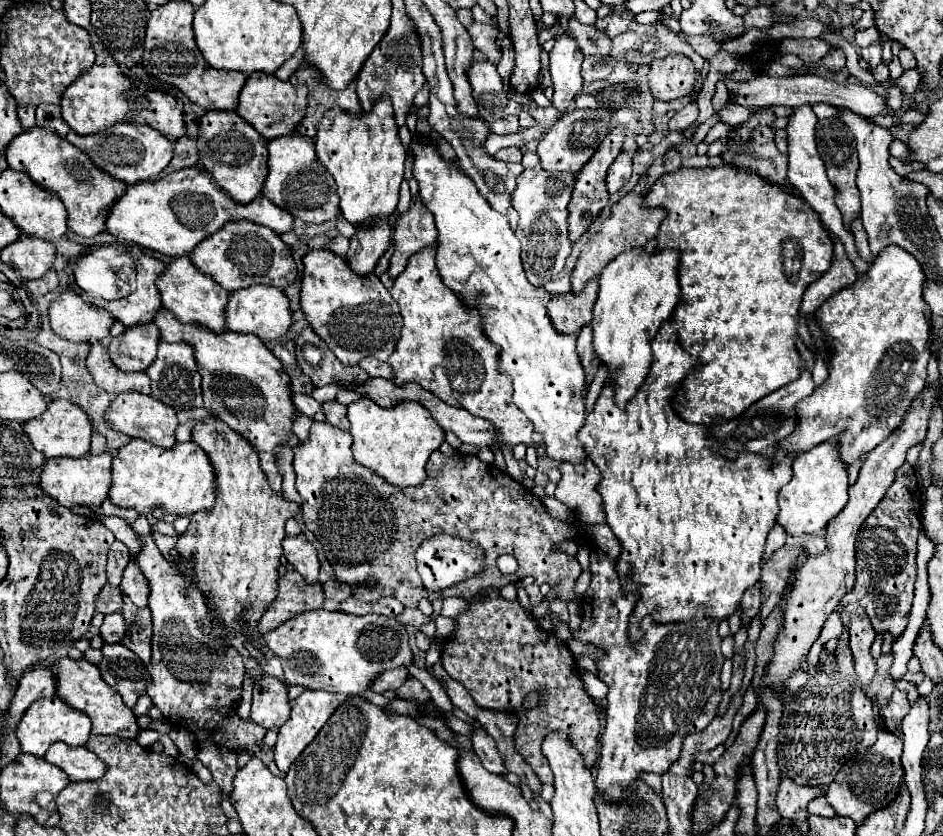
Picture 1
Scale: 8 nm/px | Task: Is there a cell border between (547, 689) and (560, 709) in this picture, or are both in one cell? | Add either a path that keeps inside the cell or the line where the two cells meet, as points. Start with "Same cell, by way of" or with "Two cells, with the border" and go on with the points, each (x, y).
Same cell, by way of (553, 701)

